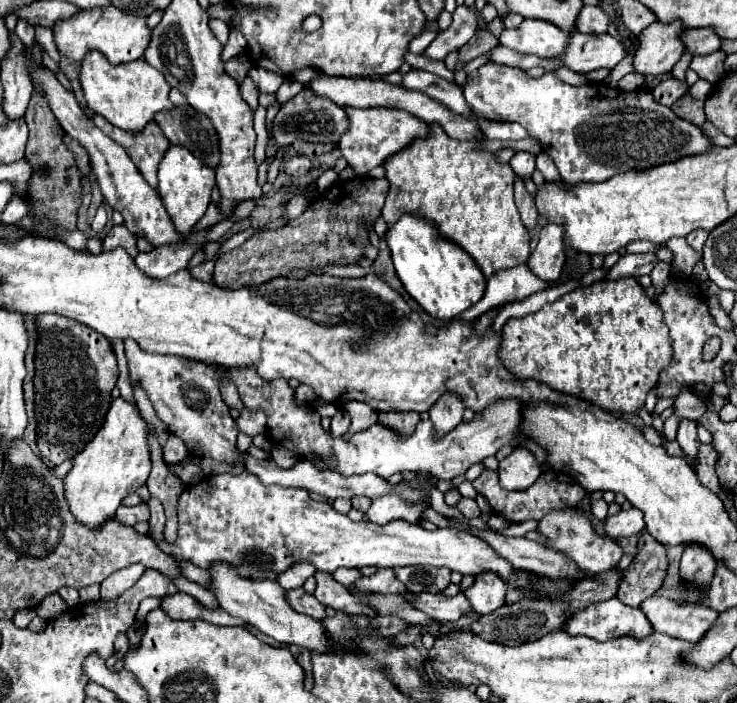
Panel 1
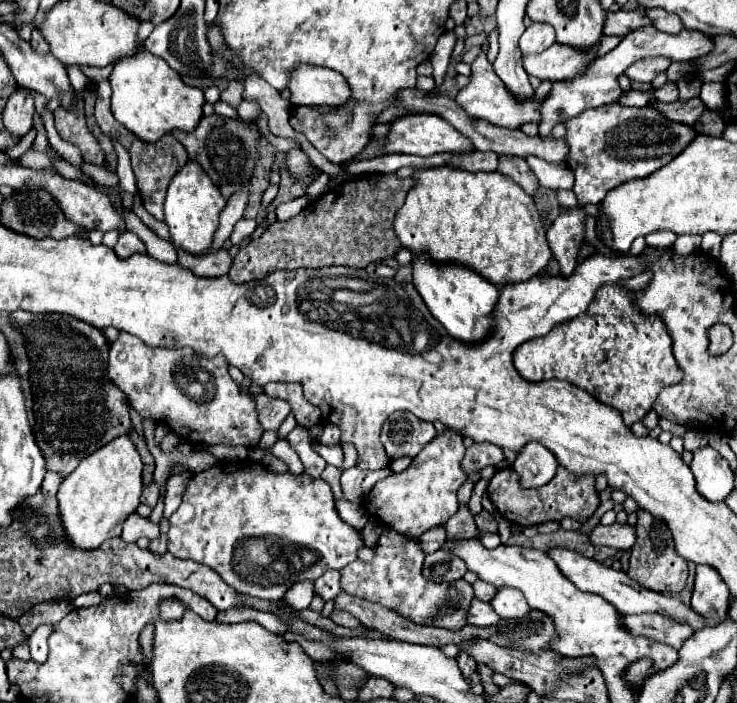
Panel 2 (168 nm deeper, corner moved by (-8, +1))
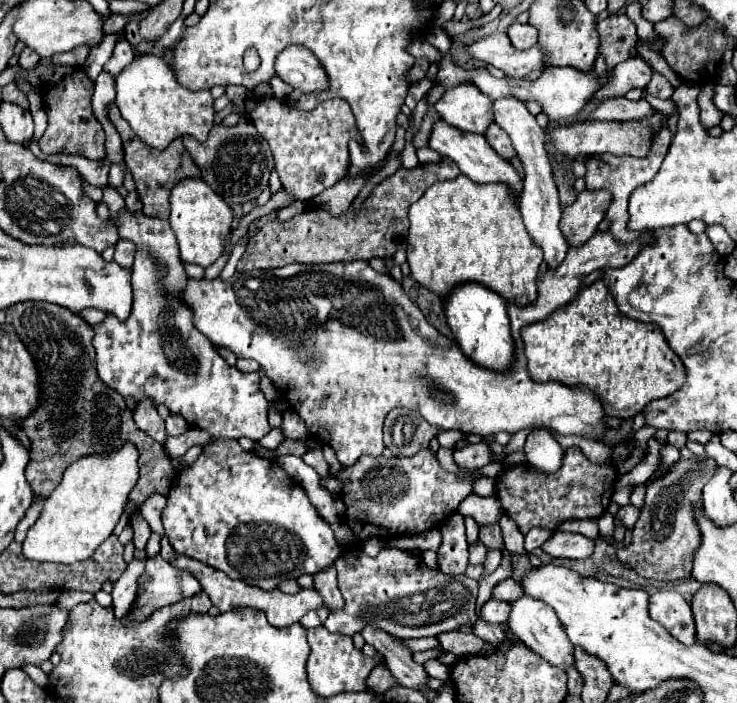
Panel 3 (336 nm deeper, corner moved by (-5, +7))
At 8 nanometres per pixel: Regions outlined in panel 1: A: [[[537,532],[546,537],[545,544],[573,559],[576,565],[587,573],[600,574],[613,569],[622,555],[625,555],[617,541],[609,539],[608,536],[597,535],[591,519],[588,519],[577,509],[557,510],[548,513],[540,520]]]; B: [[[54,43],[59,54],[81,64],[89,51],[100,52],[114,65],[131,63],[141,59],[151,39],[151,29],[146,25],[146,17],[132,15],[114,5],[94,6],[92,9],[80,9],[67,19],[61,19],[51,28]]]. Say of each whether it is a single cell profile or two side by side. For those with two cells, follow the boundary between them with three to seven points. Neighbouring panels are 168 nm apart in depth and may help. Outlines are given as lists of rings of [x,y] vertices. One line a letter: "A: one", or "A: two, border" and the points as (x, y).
A: one
B: one

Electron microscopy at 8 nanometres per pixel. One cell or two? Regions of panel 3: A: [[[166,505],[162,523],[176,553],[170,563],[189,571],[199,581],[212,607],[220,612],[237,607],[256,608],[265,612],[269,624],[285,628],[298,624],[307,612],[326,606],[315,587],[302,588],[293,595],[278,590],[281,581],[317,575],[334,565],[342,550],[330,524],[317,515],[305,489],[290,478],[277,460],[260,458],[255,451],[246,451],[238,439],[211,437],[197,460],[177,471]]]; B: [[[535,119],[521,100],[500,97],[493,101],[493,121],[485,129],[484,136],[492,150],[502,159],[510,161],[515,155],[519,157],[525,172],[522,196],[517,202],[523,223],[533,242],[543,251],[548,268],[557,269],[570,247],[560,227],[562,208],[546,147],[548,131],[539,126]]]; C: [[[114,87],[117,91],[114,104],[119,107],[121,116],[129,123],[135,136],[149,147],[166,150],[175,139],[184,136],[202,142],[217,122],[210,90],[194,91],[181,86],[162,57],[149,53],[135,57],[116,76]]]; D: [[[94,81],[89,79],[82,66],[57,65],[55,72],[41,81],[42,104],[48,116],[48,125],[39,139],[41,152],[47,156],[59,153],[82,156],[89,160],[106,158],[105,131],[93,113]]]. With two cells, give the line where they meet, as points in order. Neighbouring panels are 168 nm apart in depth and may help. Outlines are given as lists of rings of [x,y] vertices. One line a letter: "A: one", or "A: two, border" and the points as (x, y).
A: two, border (176, 553), (220, 569), (232, 579), (242, 579), (264, 589), (277, 588)
B: two, border (493, 121), (508, 136), (516, 154)
C: one
D: one

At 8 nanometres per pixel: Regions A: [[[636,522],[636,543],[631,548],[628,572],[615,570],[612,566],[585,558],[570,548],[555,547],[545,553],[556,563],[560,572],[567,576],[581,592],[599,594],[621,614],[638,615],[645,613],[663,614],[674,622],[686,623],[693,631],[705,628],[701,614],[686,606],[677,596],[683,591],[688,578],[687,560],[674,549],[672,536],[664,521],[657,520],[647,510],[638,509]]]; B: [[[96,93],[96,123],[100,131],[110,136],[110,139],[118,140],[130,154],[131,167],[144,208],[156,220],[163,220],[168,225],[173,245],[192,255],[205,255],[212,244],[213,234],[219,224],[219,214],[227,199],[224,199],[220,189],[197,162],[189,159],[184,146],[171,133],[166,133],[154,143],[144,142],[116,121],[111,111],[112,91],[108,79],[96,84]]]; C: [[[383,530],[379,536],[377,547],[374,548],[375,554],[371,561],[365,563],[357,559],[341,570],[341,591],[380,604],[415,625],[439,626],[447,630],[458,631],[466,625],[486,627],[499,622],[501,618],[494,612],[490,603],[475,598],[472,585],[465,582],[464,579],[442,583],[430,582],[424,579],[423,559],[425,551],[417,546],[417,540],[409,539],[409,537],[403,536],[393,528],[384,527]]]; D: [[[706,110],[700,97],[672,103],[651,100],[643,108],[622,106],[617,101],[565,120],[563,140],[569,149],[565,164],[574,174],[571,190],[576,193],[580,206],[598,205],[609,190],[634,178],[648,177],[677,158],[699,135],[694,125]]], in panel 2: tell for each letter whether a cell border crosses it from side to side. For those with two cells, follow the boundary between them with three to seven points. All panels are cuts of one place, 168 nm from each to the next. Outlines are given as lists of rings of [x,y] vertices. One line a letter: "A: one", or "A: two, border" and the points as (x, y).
A: two, border (626, 572), (627, 575), (644, 587), (668, 594)
B: two, border (189, 161), (172, 176), (167, 185), (162, 206), (163, 219)
C: two, border (474, 596), (467, 608), (467, 624)
D: two, border (650, 104), (670, 120), (693, 126)

